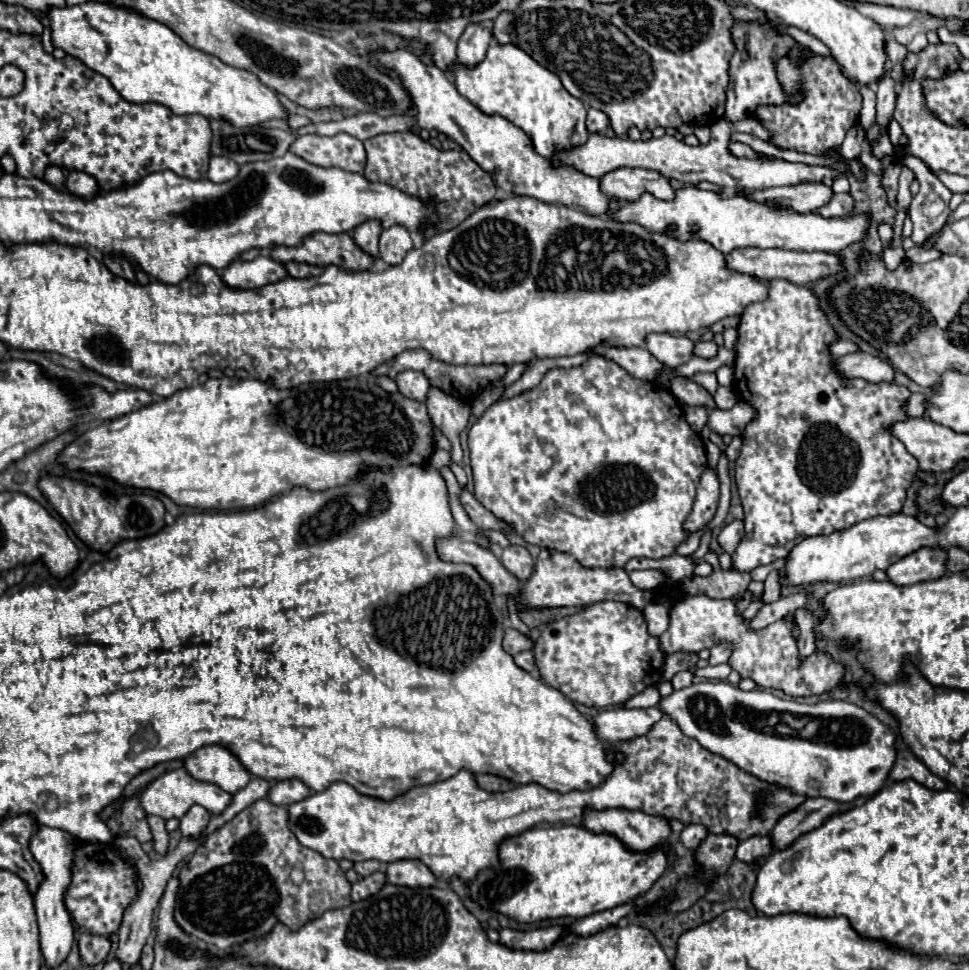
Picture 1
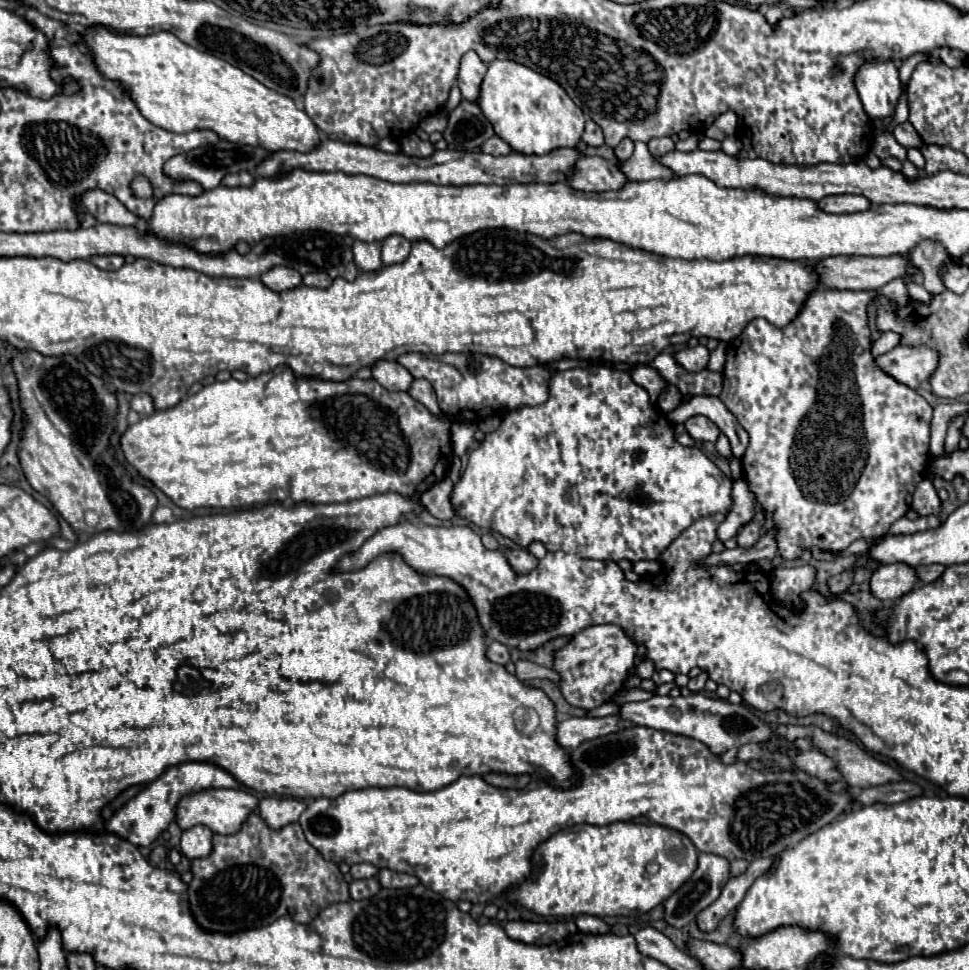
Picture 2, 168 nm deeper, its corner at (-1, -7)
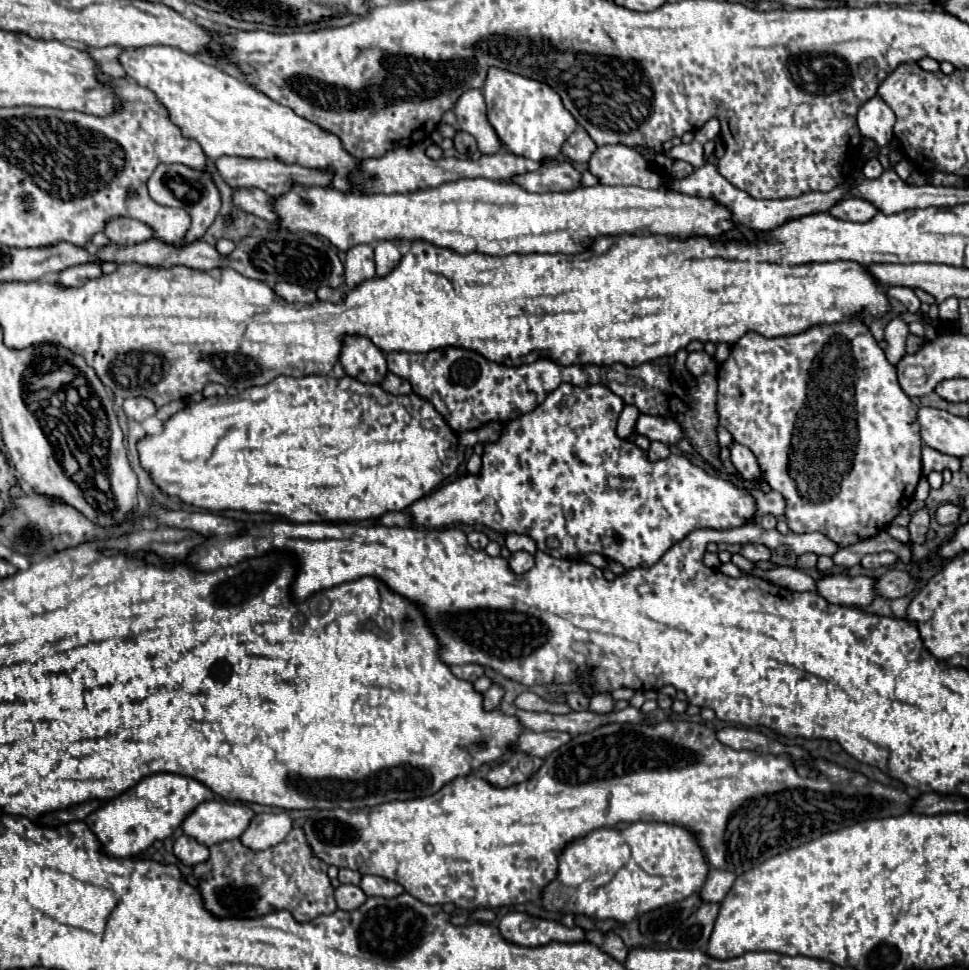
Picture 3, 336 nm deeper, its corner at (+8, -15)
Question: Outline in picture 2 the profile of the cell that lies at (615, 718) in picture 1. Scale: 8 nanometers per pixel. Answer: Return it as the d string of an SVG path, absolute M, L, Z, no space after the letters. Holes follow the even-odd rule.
M571 717L557 725L557 745L563 749L573 749L587 739L595 739L617 731L619 717Z

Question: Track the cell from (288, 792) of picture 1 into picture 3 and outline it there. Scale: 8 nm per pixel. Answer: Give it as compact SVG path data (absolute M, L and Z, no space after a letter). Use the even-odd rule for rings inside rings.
M284 811L258 813L244 831L244 835L240 837L240 841L252 847L254 851L260 851L274 847L276 843L282 843L284 837L290 833L290 829L292 829L292 817L288 813Z

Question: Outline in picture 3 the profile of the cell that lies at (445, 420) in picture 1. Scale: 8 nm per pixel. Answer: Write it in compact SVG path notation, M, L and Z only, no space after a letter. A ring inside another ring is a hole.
M388 373L386 379L382 381L382 389L388 391L388 393L392 393L392 395L406 395L406 393L412 393L410 383L408 383L406 379L400 379L400 377L392 375L392 373Z

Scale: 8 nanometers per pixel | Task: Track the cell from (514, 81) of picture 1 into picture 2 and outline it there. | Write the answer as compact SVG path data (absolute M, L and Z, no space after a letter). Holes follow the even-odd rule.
M495 59L489 65L481 85L479 105L495 133L507 141L513 151L525 155L545 155L559 147L575 147L585 127L583 111L569 99L559 83L515 61Z

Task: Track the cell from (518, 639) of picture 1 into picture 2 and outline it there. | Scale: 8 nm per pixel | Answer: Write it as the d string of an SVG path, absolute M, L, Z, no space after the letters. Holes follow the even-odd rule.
M491 641L491 643L487 643L487 653L485 653L485 657L487 657L489 661L497 663L497 665L505 665L505 663L509 663L509 649L507 649L505 645L497 643L497 641Z

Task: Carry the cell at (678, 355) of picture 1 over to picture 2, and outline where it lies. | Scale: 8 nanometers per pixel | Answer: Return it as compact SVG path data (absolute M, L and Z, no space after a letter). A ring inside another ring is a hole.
M697 345L697 347L687 347L687 349L681 349L679 353L675 353L675 359L681 367L685 367L687 371L703 371L707 369L707 363L709 363L709 349L703 347L703 345Z

